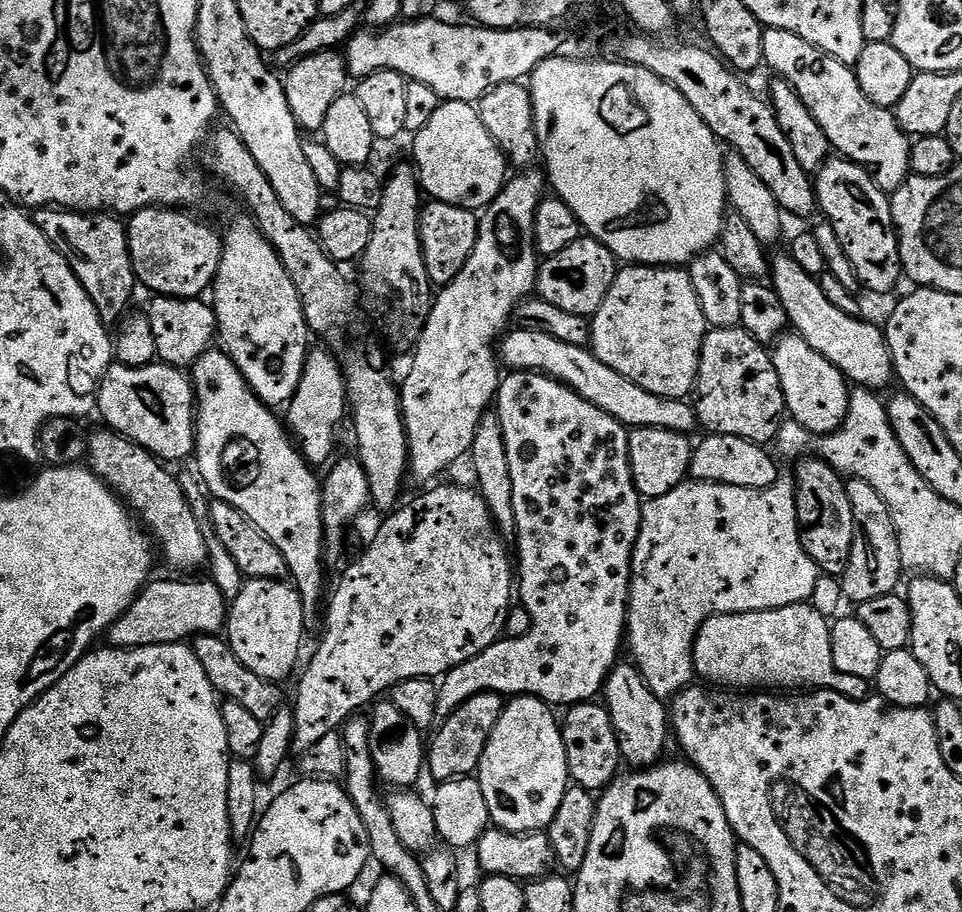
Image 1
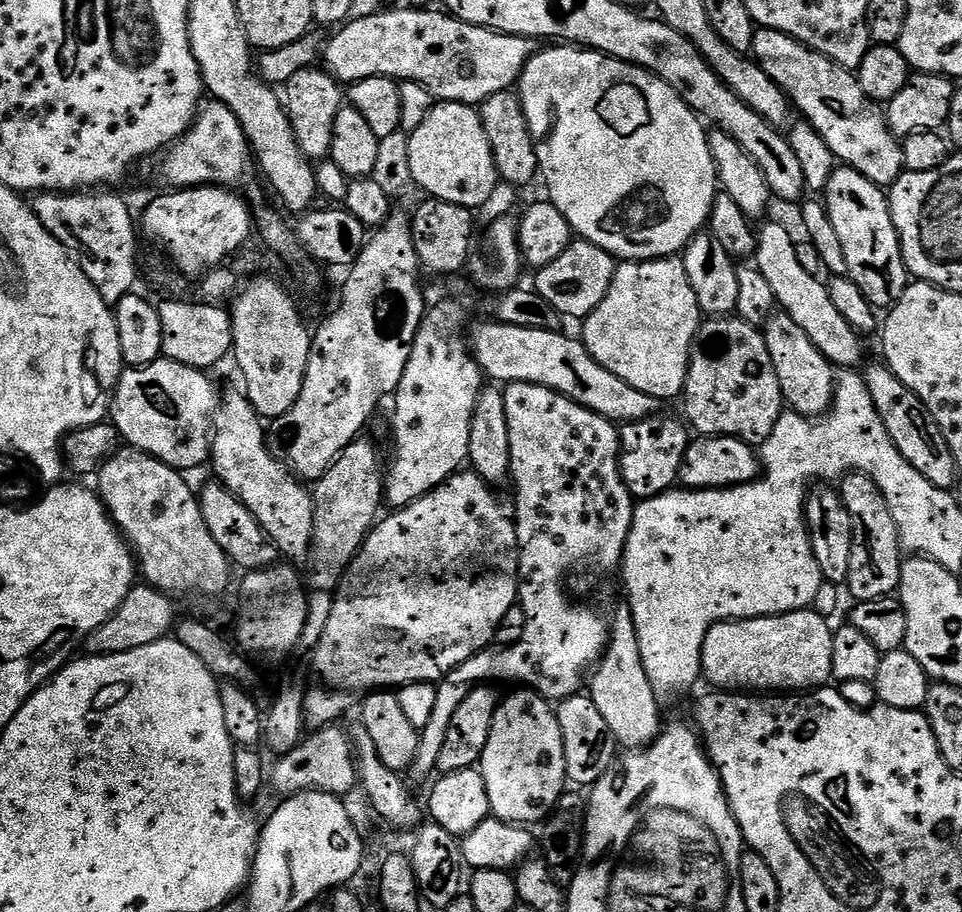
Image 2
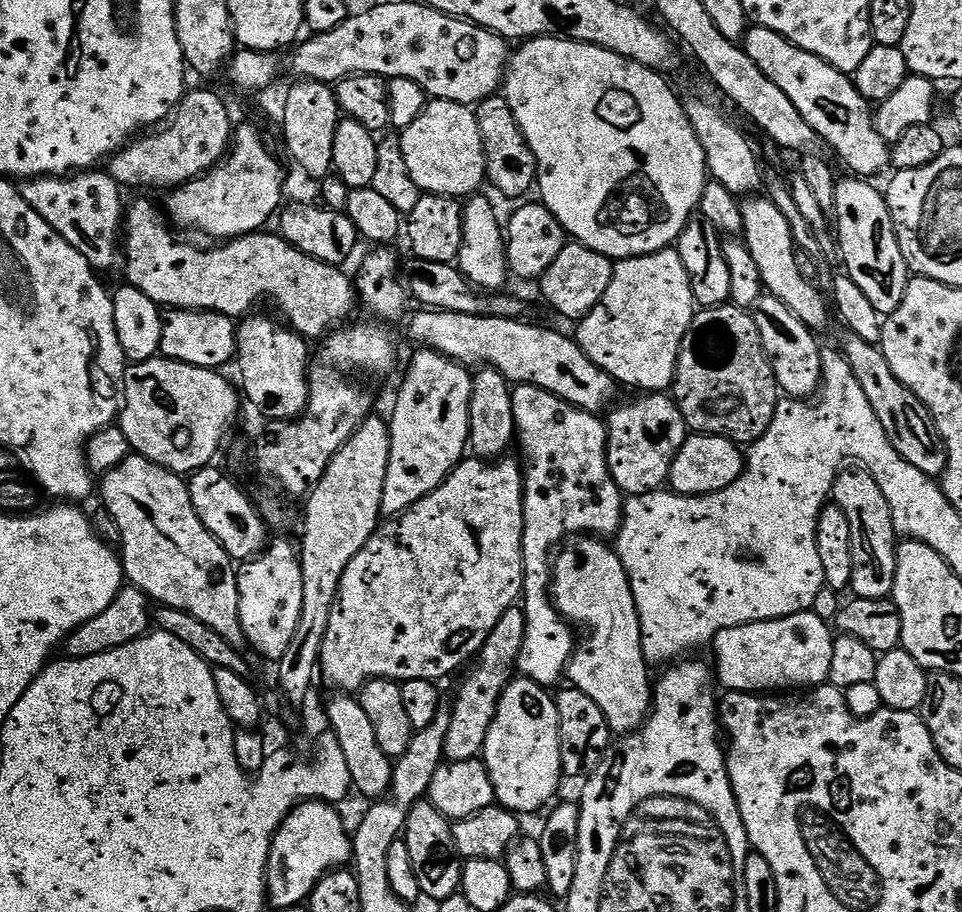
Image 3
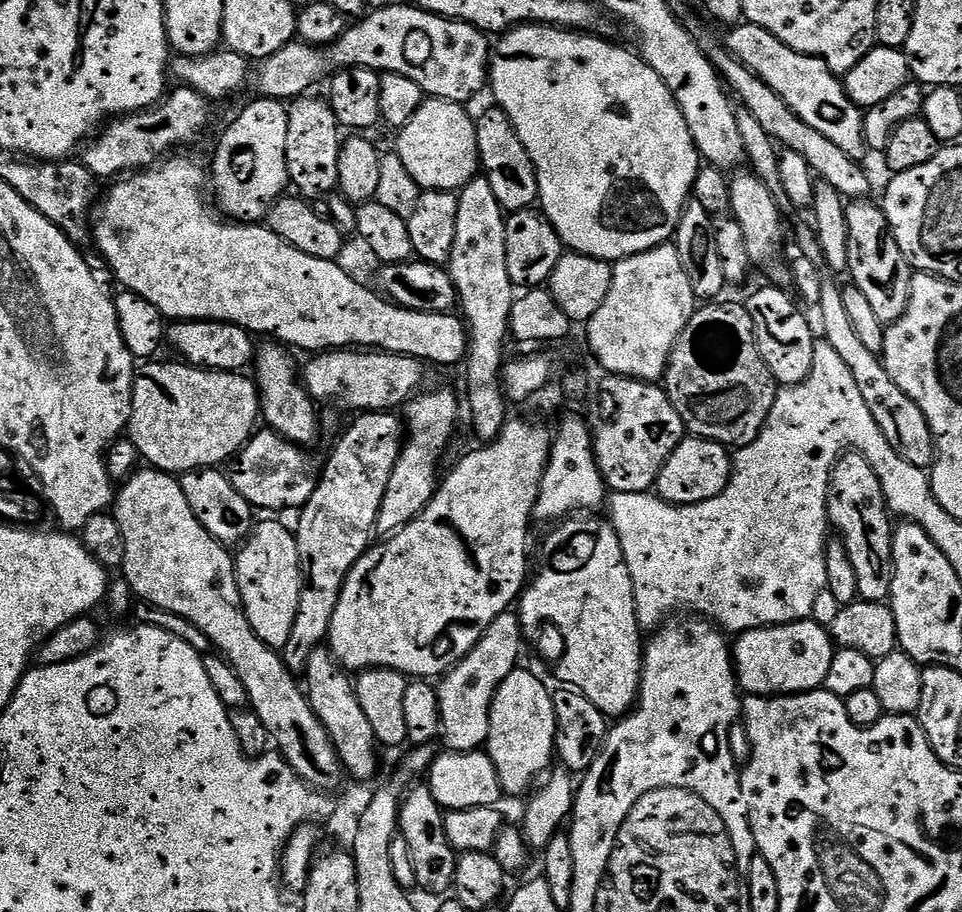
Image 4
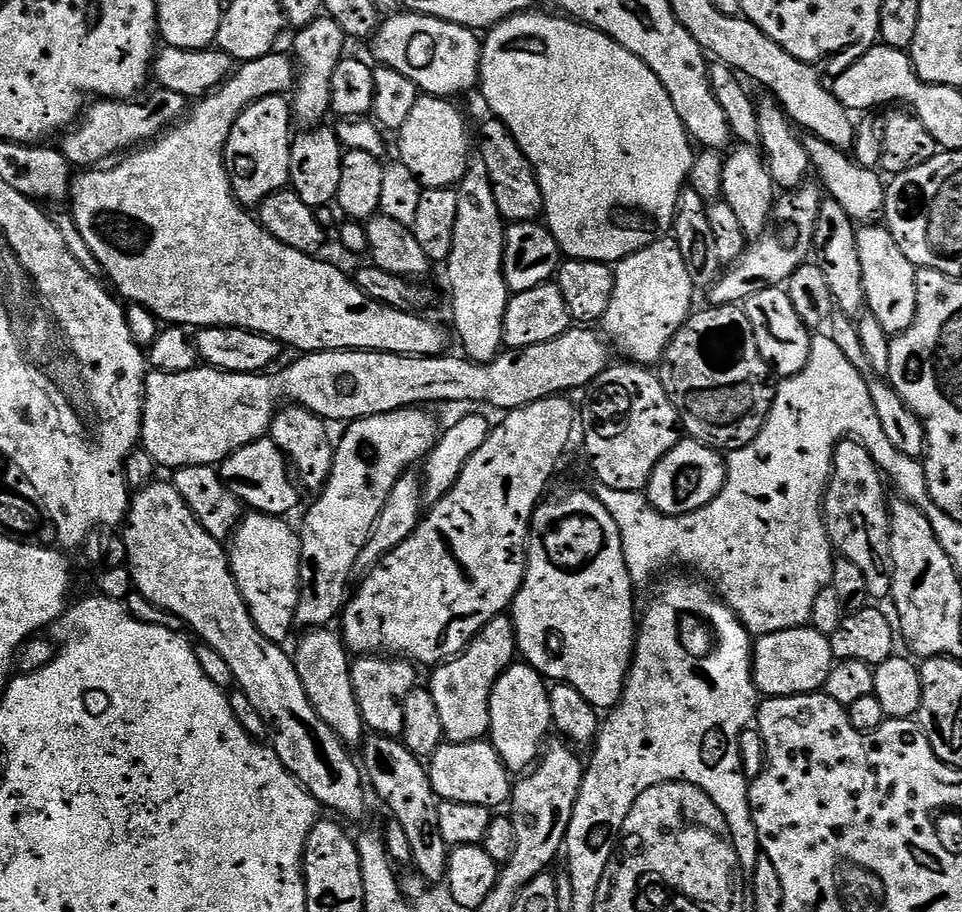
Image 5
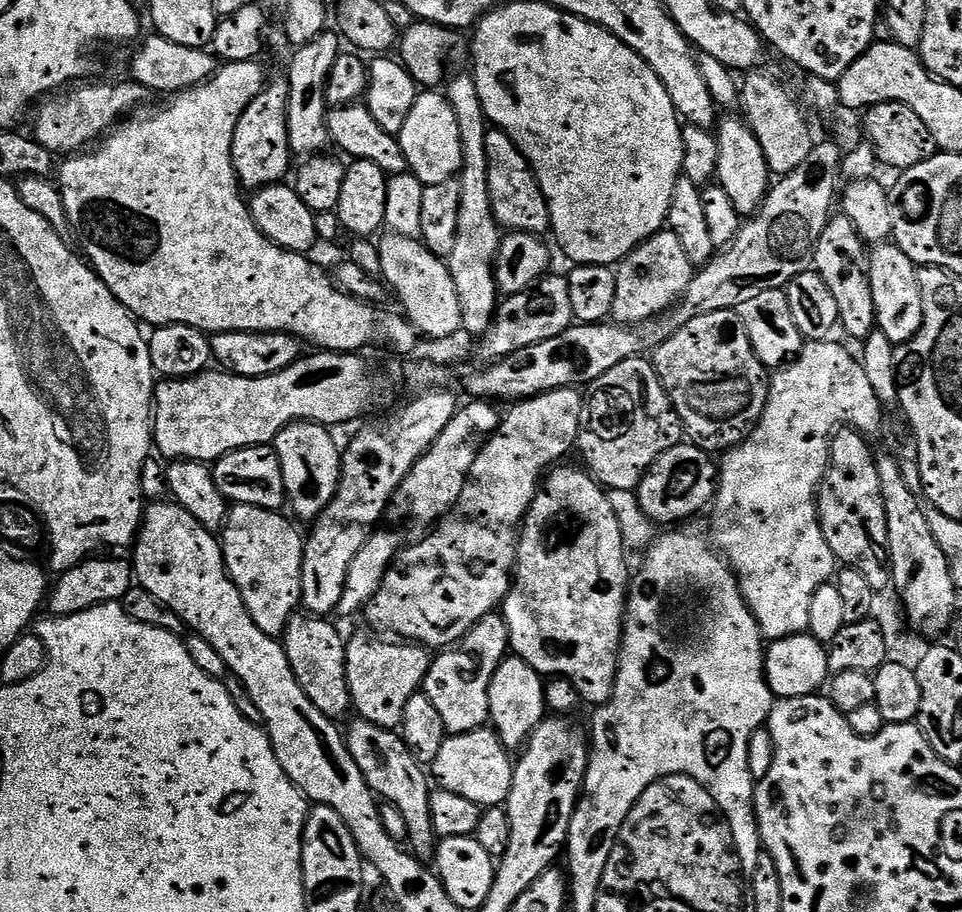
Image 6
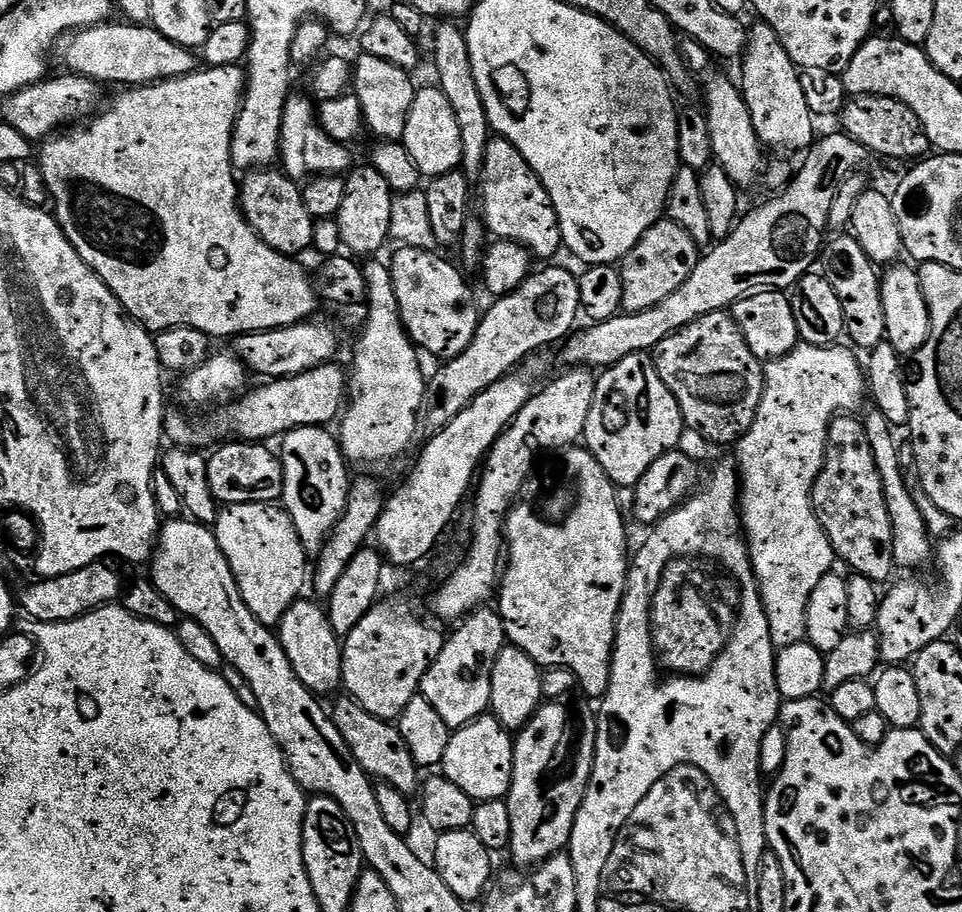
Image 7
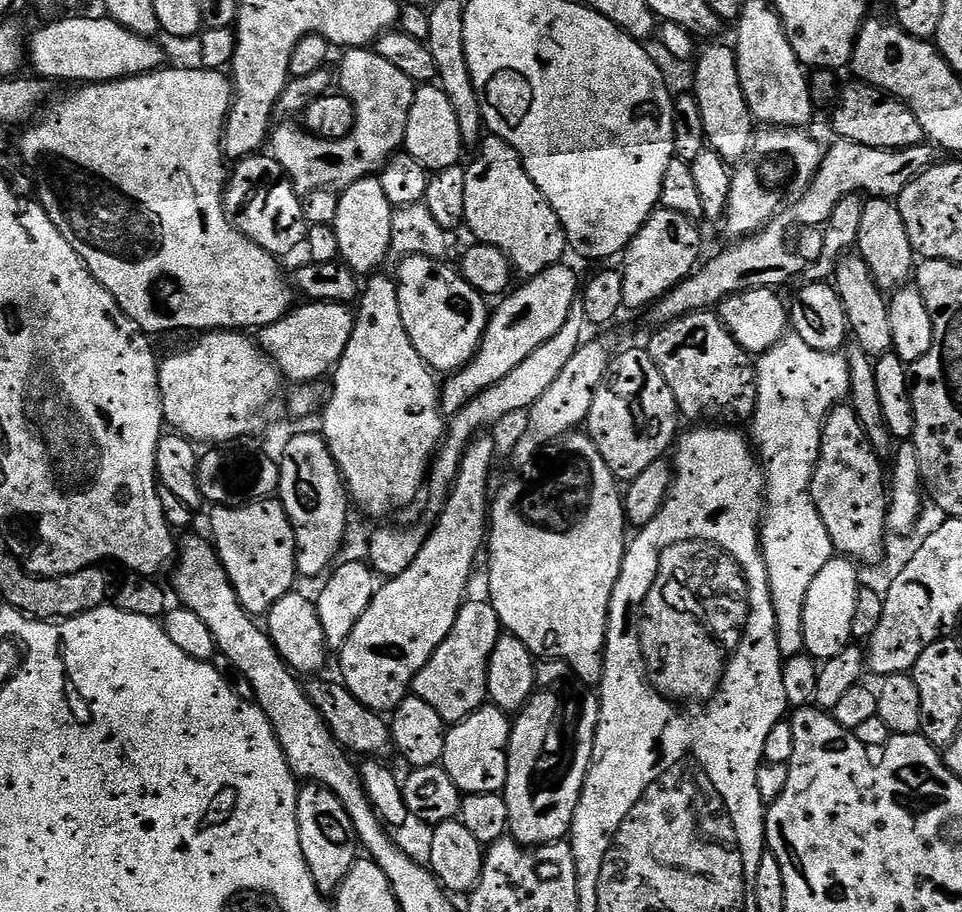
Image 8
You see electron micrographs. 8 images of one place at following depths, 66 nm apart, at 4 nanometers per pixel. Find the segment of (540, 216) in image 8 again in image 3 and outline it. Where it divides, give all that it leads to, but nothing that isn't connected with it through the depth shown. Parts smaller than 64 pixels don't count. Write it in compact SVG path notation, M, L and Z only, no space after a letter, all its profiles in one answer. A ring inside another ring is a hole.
M502 94L488 96L474 108L478 130L484 143L484 157L488 163L486 177L489 185L493 184L498 191L510 199L519 201L528 191L537 187L536 159L534 150L526 142L522 130L518 126L518 118L514 118L514 110L510 110L510 102Z

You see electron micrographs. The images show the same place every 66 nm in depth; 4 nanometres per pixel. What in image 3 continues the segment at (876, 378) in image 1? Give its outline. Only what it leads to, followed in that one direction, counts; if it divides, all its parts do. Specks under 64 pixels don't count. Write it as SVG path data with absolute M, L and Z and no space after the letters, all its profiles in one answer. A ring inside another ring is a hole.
M748 198L743 201L742 204L742 218L744 219L744 230L742 233L742 239L745 244L747 244L748 249L750 250L750 254L754 254L754 262L758 262L758 274L762 274L762 282L765 286L767 295L773 296L774 298L778 298L782 301L786 306L790 306L790 310L792 311L795 316L798 318L802 318L802 322L805 326L813 330L821 330L820 328L824 328L828 324L828 306L830 310L830 304L827 300L824 301L824 296L822 293L819 292L821 289L817 287L813 281L807 280L806 278L802 278L802 270L798 270L798 262L796 261L796 254L797 254L797 246L796 240L790 234L790 222L786 222L786 214L782 214L782 210L778 210L778 206L772 200L767 198L761 198L761 200L756 200L760 198Z

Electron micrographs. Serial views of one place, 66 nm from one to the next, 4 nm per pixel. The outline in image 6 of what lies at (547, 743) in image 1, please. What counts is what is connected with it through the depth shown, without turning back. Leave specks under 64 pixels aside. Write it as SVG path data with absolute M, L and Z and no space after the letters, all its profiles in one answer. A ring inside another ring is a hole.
M515 654L509 655L498 666L490 682L490 724L499 734L505 748L523 749L532 732L546 719L545 683L545 677L535 672L522 657Z

